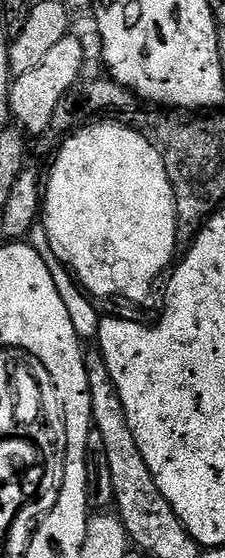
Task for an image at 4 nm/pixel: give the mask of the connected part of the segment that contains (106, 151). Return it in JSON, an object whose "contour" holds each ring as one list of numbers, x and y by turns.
{"contour":[[117,119,97,121,93,124,82,126,62,142,60,149,54,156,54,159,56,158,55,163,49,177,47,175,45,183,43,227,46,231,46,238,51,241,53,239,59,245,55,249,56,255,59,256,57,257,58,260,72,270,81,287,87,293,93,297,116,297,122,300,125,298,137,305,141,305,152,295,153,284,156,283,157,276,161,272,164,274,174,264,173,252,179,248,177,239,177,204,173,198,173,188,167,179,167,167,163,167,163,159,159,155,159,151,155,151,152,140,146,134,144,137,143,134,126,125,128,125,126,122]]}

